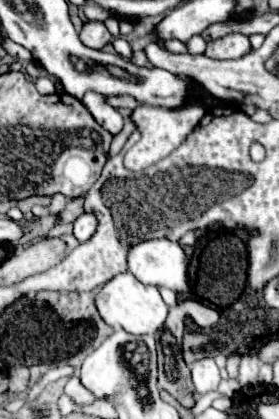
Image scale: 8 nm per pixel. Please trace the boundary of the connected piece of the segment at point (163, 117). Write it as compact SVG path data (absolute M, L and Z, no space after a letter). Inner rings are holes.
M138 105L132 111L130 121L138 127L138 131L142 133L142 139L124 155L124 167L130 171L142 171L158 163L160 159L170 155L176 147L180 147L186 141L186 137L198 127L204 115L206 115L206 109L202 105L190 105L186 109L162 109L152 105Z

